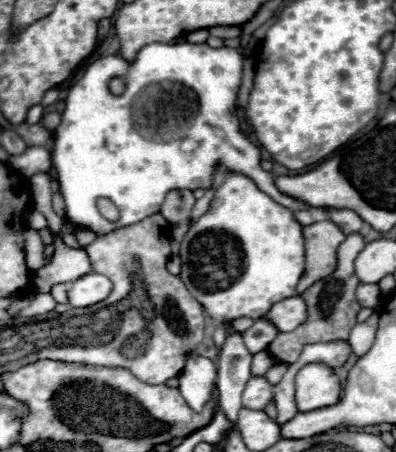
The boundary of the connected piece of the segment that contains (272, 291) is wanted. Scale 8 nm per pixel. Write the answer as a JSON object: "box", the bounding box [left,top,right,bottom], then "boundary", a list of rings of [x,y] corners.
{"box":[180,172,304,322],"boundary":[[[226,172],[222,184],[216,188],[208,212],[192,222],[186,232],[180,244],[180,258],[180,280],[214,322],[232,322],[240,316],[258,320],[270,310],[272,304],[296,294],[296,284],[304,272],[302,224],[288,208],[272,202],[272,198],[268,198],[268,194],[264,194],[252,178],[240,172]]]}

